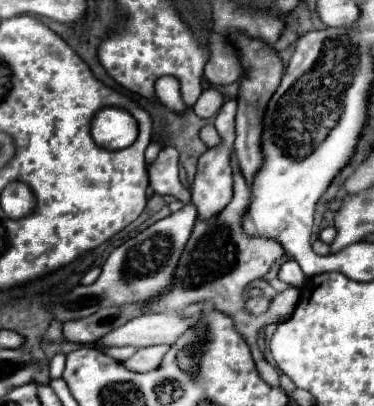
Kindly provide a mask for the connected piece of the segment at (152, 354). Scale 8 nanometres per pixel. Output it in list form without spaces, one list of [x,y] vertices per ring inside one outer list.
[[[149,346],[149,348],[139,348],[129,360],[123,362],[127,370],[133,372],[147,372],[159,366],[163,352],[167,352],[167,346]]]

